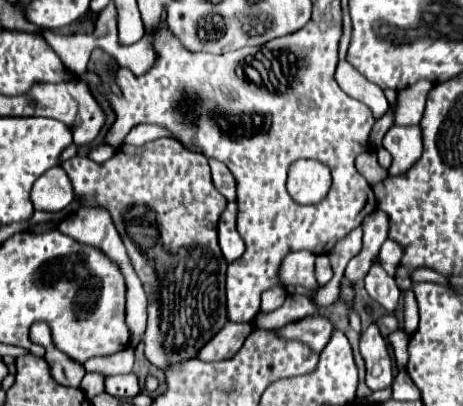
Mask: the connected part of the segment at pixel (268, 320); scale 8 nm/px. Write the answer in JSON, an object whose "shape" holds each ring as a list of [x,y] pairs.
{"shape":[[[288,295],[286,303],[280,309],[266,313],[266,315],[258,313],[256,325],[258,325],[258,329],[278,329],[290,321],[296,321],[296,319],[302,319],[302,317],[314,315],[314,313],[316,313],[316,309],[306,295]]]}

